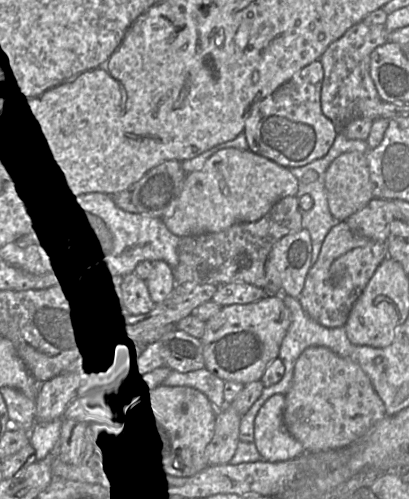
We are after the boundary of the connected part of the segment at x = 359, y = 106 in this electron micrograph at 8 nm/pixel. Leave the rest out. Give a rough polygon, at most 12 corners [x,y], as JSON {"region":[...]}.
{"region":[[361,21],[319,58],[321,110],[337,130],[376,120],[370,55],[385,24]]}

